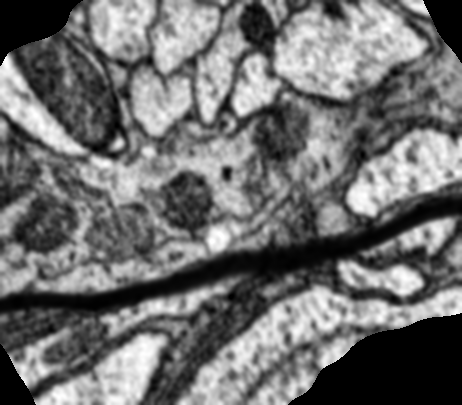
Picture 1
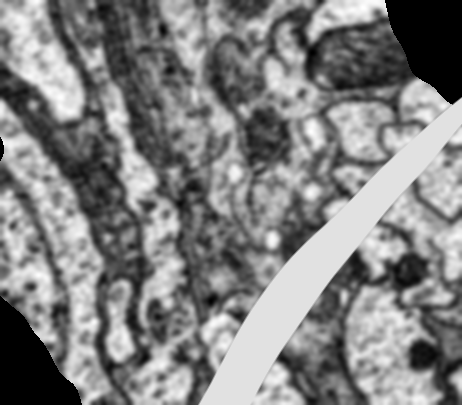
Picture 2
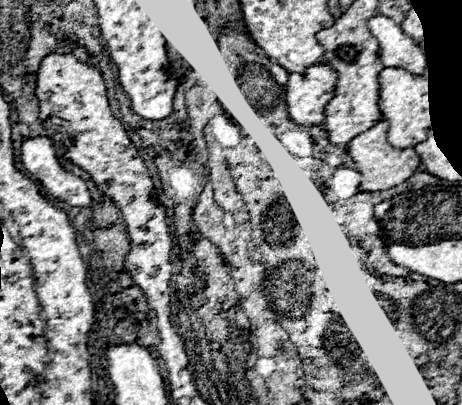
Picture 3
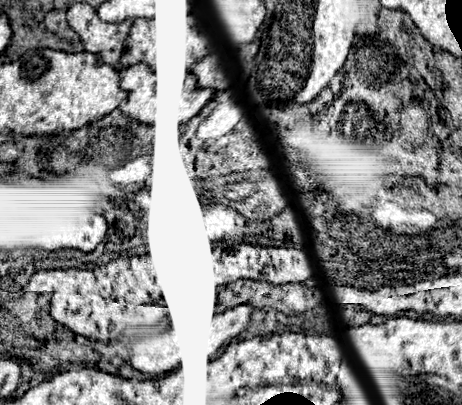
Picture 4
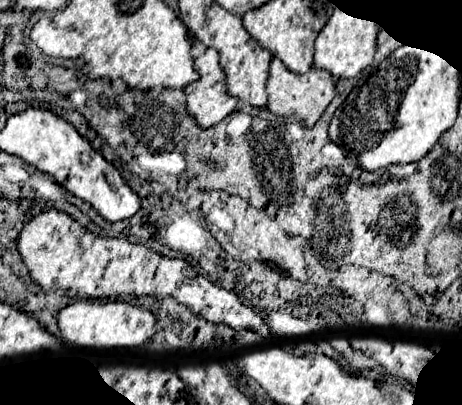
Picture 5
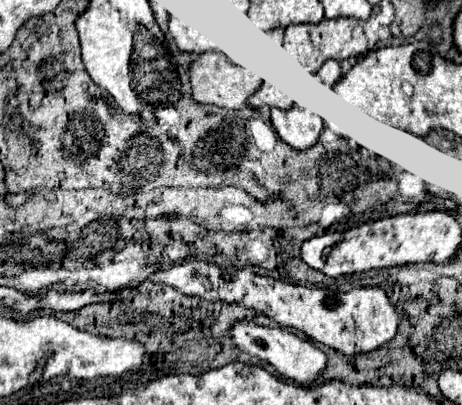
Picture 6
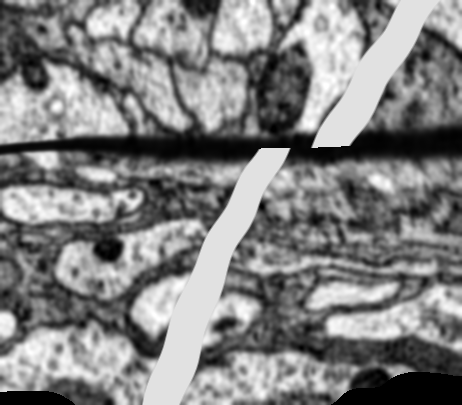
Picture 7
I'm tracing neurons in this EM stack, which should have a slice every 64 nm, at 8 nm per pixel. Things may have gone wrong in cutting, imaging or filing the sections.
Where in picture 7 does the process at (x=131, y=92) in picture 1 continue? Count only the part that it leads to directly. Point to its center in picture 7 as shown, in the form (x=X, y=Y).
(x=224, y=90)

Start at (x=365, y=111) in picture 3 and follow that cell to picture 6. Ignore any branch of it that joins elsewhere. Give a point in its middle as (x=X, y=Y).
(x=304, y=47)

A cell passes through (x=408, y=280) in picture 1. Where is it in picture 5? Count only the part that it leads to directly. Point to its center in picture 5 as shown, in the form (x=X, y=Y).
(x=82, y=325)

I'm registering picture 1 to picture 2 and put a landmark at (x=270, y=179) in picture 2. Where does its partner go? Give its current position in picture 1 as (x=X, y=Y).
(x=223, y=191)

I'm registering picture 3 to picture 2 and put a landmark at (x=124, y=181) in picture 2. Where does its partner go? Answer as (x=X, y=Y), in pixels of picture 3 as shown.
(x=136, y=284)

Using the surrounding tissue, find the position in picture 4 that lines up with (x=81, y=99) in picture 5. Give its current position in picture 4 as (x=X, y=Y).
(x=24, y=160)

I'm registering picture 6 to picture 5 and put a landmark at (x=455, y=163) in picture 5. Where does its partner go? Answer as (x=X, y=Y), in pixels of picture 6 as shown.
(x=56, y=55)

